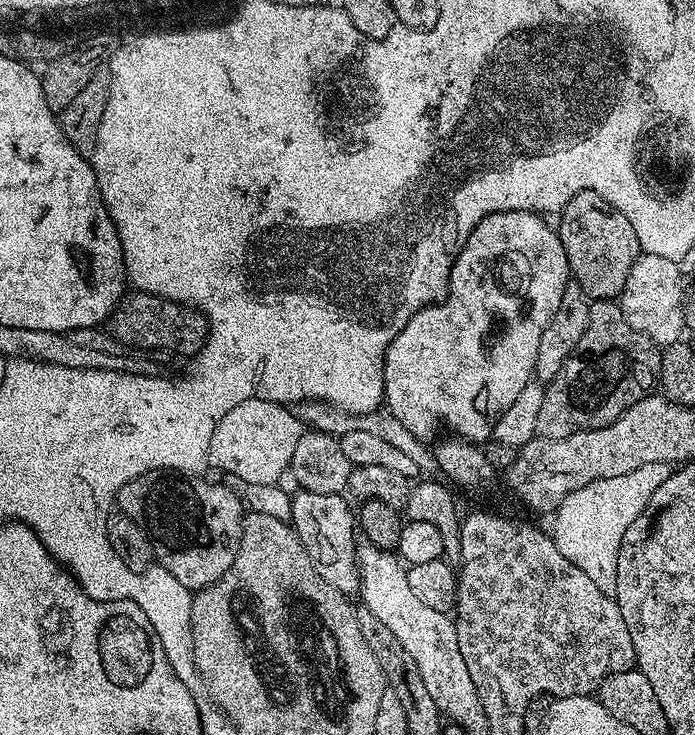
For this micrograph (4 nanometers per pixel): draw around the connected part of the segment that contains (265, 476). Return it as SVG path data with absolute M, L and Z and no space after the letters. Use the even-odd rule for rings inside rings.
M247 400L238 402L210 434L207 463L217 468L217 473L236 474L240 484L276 484L282 470L291 465L294 446L306 431L291 407L272 400Z

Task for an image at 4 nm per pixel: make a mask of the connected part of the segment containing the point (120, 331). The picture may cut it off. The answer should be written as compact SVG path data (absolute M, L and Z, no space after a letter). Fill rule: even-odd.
M133 291L117 304L110 317L110 331L125 349L141 348L141 353L173 352L176 356L191 358L208 341L208 320L204 313L187 308L173 300L149 292ZM112 324L112 325L111 325Z

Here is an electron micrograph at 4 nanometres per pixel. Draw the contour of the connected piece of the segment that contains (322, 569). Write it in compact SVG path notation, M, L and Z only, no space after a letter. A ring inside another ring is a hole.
M299 491L292 496L292 519L302 546L306 546L306 554L314 562L314 570L330 582L343 596L352 598L360 590L360 566L358 563L358 520L354 508L344 501L343 495L314 494Z

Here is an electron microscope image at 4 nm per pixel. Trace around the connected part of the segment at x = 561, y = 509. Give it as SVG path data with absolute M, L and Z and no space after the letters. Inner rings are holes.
M647 464L630 474L622 474L618 478L606 478L590 482L590 486L582 486L582 490L574 490L555 509L556 532L554 539L558 550L598 586L598 590L612 594L618 582L618 550L622 546L622 538L626 530L630 530L630 522L642 514L642 510L650 502L654 490L662 486L668 476L669 465Z

